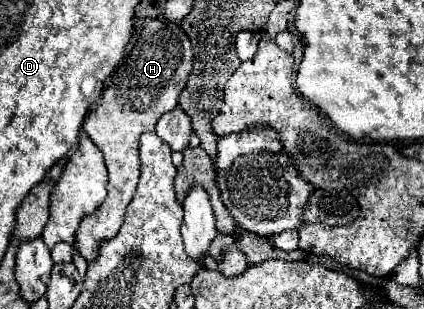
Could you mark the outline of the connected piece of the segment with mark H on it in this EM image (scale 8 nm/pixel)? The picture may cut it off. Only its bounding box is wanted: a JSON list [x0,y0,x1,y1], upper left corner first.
[75,17,191,261]

